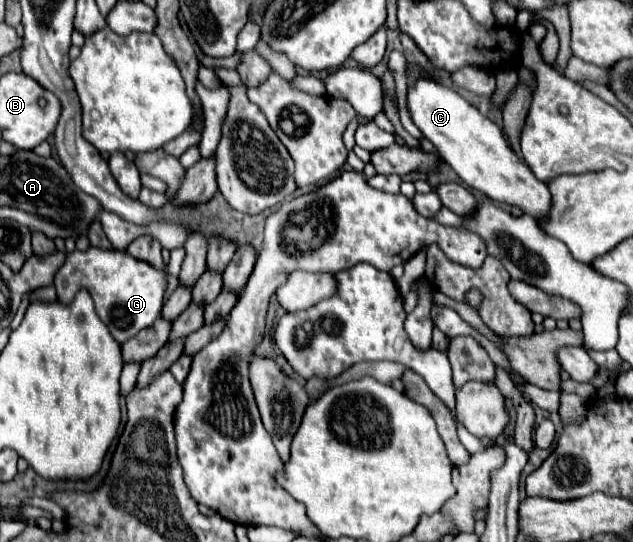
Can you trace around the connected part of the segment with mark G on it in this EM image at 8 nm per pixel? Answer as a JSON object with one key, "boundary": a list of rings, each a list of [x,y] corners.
{"boundary":[[[88,247],[88,251],[72,251],[66,257],[64,267],[54,277],[54,285],[58,291],[58,301],[70,303],[80,287],[86,287],[94,299],[94,307],[98,317],[110,329],[118,343],[134,337],[138,331],[152,327],[160,317],[164,295],[166,295],[166,271],[156,269],[142,259],[128,255],[118,249],[100,249]]]}

